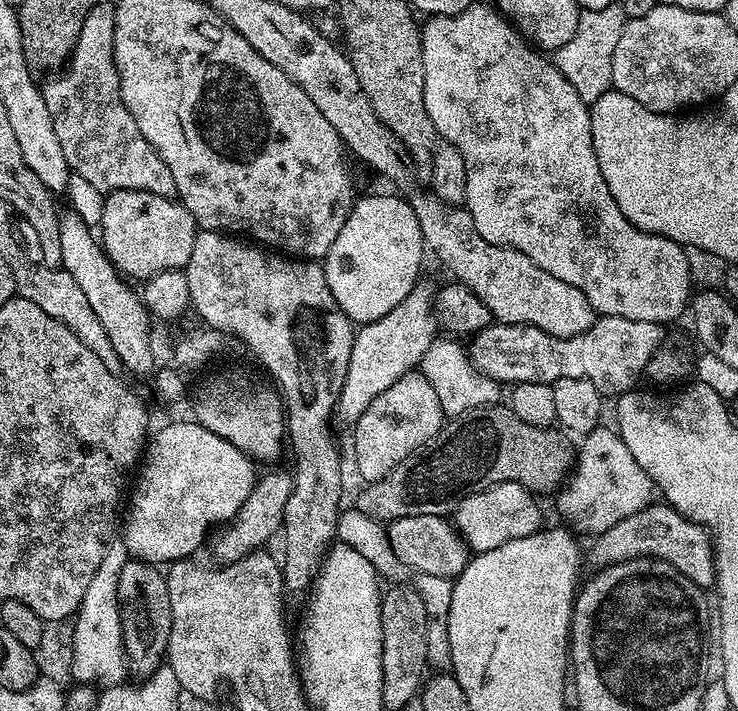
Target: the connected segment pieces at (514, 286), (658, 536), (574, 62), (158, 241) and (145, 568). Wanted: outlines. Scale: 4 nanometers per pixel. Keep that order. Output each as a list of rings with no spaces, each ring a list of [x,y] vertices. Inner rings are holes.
[[[412,184],[405,192],[402,192],[403,199],[414,210],[414,214],[420,223],[422,238],[424,239],[427,251],[432,252],[453,272],[455,279],[465,284],[486,306],[492,311],[493,317],[502,324],[529,324],[538,330],[546,330],[546,334],[555,336],[577,336],[592,325],[594,313],[590,302],[584,294],[574,286],[562,282],[562,278],[554,278],[554,274],[546,274],[537,264],[532,264],[526,254],[522,254],[513,248],[504,248],[500,244],[491,244],[478,234],[474,226],[474,218],[470,218],[468,209],[463,206],[447,204],[438,198],[435,192],[419,188]]]
[[[667,503],[649,504],[638,514],[622,518],[618,526],[610,526],[605,532],[599,533],[595,540],[592,556],[597,560],[597,565],[620,564],[624,560],[639,560],[642,556],[651,556],[674,566],[699,588],[708,590],[716,583],[716,558],[711,535],[704,525],[688,520],[681,512],[668,507]]]
[[[613,2],[602,10],[581,11],[578,30],[574,30],[574,38],[570,38],[566,46],[555,49],[556,69],[560,71],[562,78],[566,78],[566,82],[570,82],[578,98],[582,98],[589,106],[612,88],[614,46],[618,46],[618,38],[622,38],[625,23],[624,11],[618,2]]]
[[[142,190],[107,193],[102,222],[98,225],[103,252],[117,272],[128,278],[137,276],[140,282],[171,268],[187,269],[197,231],[196,220],[179,199]]]
[[[128,559],[118,578],[116,600],[120,603],[120,629],[124,631],[127,667],[131,671],[133,668],[140,678],[147,678],[165,663],[168,650],[172,615],[165,573],[157,565],[147,564],[145,560]]]

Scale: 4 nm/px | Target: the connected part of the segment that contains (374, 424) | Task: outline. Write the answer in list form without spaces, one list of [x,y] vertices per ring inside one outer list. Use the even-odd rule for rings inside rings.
[[[418,370],[405,373],[392,386],[378,394],[356,421],[352,432],[352,452],[356,455],[356,472],[361,481],[381,480],[394,466],[410,454],[425,447],[440,431],[445,415],[438,406],[438,397]]]

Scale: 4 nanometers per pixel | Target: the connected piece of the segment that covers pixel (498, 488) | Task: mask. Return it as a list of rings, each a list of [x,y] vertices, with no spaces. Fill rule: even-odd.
[[[502,482],[490,486],[481,492],[470,494],[466,499],[461,500],[454,509],[454,528],[459,533],[459,537],[468,545],[473,553],[479,554],[489,552],[498,546],[502,546],[511,540],[518,538],[526,538],[530,534],[541,531],[542,523],[540,524],[540,508],[536,505],[537,497],[528,489],[523,488],[520,484],[514,482]]]

